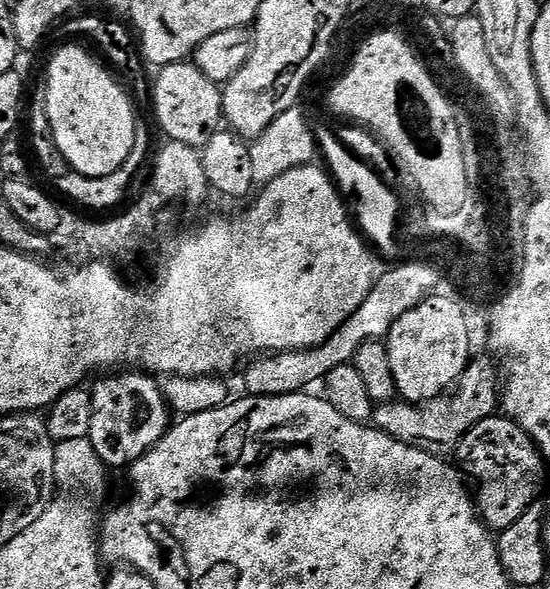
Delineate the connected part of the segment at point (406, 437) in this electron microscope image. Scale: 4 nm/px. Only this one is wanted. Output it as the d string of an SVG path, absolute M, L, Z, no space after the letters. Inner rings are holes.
M476 357L469 362L468 368L462 373L459 383L456 384L451 393L442 394L436 399L431 399L429 403L393 401L379 404L372 412L371 422L374 424L376 430L384 431L390 437L394 437L403 443L408 443L412 447L422 447L433 453L444 453L447 447L448 450L456 448L460 444L460 438L470 429L474 429L474 425L478 425L478 421L489 419L497 410L497 407L498 383L495 383L488 376L487 361Z

